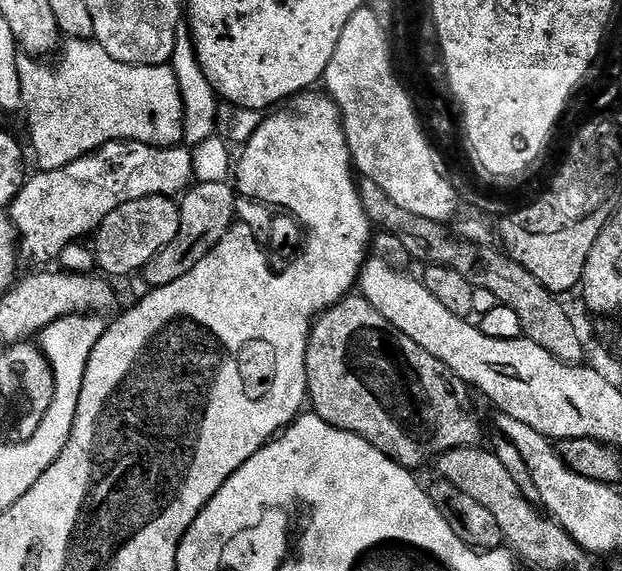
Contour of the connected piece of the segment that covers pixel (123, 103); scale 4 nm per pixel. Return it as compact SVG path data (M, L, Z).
M180 34L176 38L174 56L169 64L160 66L116 62L116 58L112 58L108 50L94 40L67 39L61 45L58 58L58 64L46 64L50 62L29 54L19 55L18 58L22 108L30 123L30 144L38 159L37 167L43 172L68 166L113 140L135 140L157 148L173 148L183 141L193 146L215 136L220 101L200 66L194 53L194 41L189 35Z

